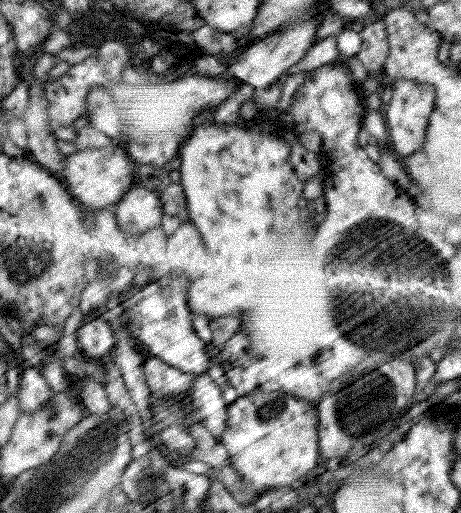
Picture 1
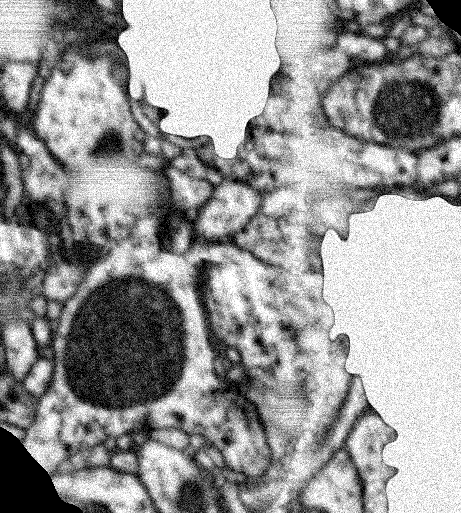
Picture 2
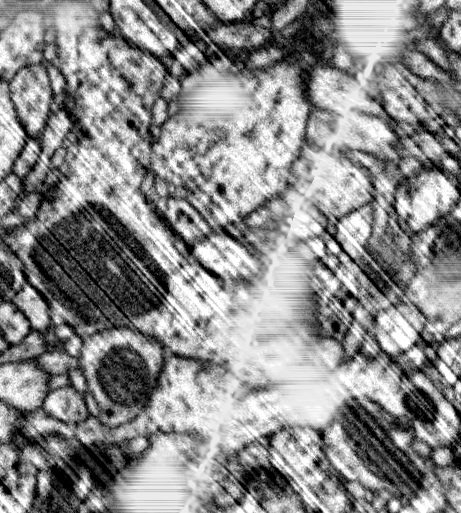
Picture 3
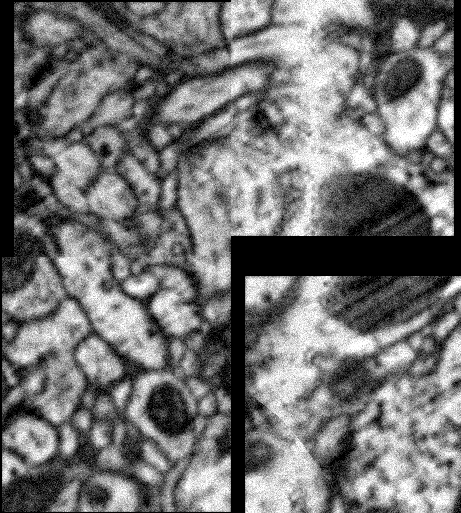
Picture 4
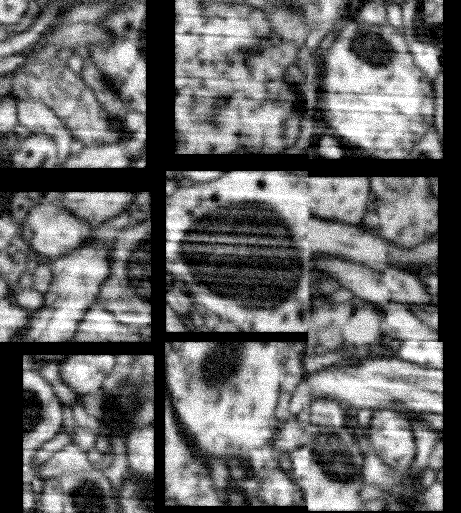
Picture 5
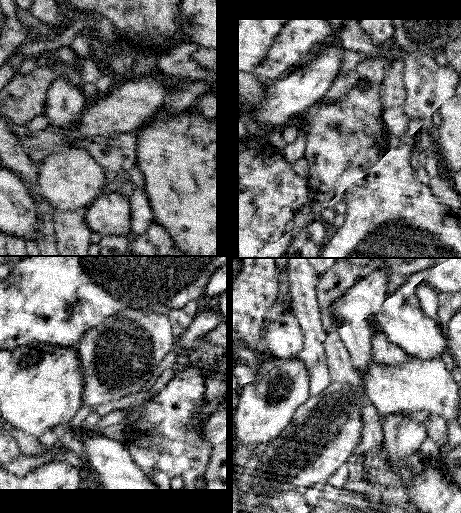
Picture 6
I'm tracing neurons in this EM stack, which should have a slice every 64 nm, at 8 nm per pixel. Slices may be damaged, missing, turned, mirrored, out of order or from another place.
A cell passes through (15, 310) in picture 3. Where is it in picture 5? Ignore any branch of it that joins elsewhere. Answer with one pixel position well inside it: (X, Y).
(223, 87)

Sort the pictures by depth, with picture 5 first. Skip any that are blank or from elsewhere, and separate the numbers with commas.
5, 4, 2, 1, 6, 3

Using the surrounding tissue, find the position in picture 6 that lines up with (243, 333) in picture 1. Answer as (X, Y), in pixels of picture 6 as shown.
(1, 286)

